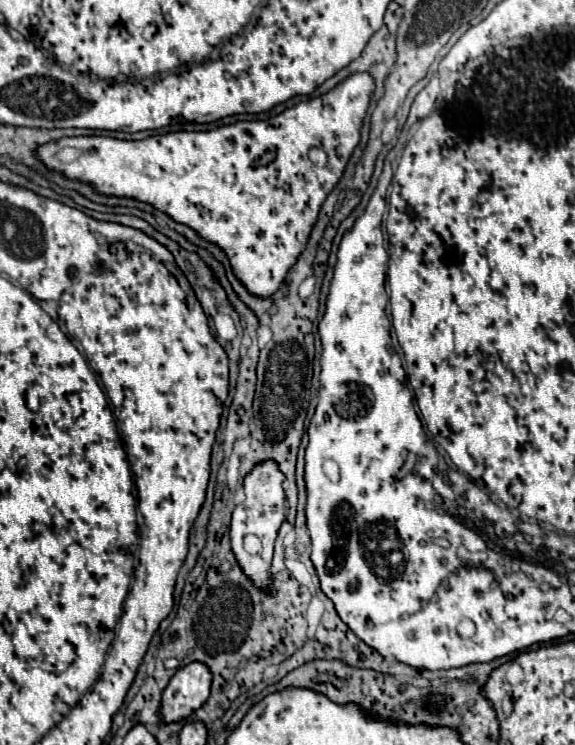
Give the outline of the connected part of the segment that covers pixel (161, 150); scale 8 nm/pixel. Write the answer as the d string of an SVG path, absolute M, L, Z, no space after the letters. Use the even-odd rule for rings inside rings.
M357 73L347 77L327 95L305 101L293 109L285 109L281 115L267 121L237 121L213 131L173 131L147 137L143 141L119 141L95 135L63 137L57 143L41 145L39 159L49 169L61 171L69 179L93 185L103 195L135 197L143 203L151 203L175 221L189 225L203 239L217 243L229 255L233 273L253 295L269 297L277 291L287 271L305 249L321 203L337 185L353 149L361 139L359 129L367 113L373 87L373 79L367 73ZM311 147L319 147L327 153L325 167L317 167L309 161L307 153Z

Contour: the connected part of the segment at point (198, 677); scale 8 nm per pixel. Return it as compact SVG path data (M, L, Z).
M187 663L185 667L179 667L173 679L169 681L167 689L163 691L163 703L161 703L161 715L163 721L173 723L189 717L195 709L199 709L211 689L211 675L209 667L205 663Z

